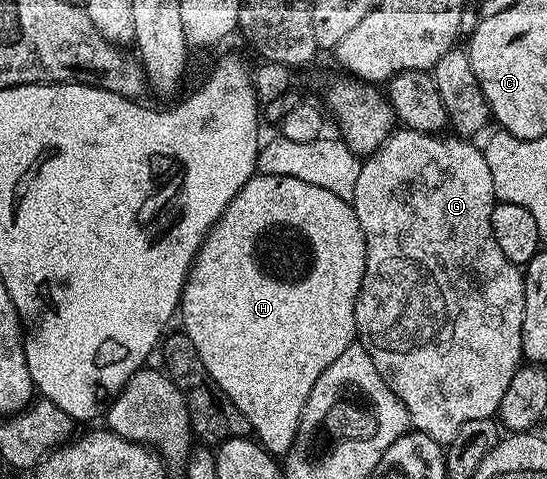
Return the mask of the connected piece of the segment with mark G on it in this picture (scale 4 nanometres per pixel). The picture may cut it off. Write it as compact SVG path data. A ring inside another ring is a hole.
M404 126L398 127L384 140L376 150L362 163L359 178L355 182L352 205L363 226L365 235L365 273L355 306L355 322L359 342L371 354L375 370L382 382L393 391L409 411L410 425L416 431L435 438L443 446L455 438L455 430L463 422L475 422L475 418L493 418L497 408L503 402L511 378L522 367L521 335L523 334L523 306L525 305L525 278L522 269L513 264L499 250L495 234L491 234L491 210L495 203L495 182L491 182L491 170L487 158L476 143L453 134L434 134L416 132Z

